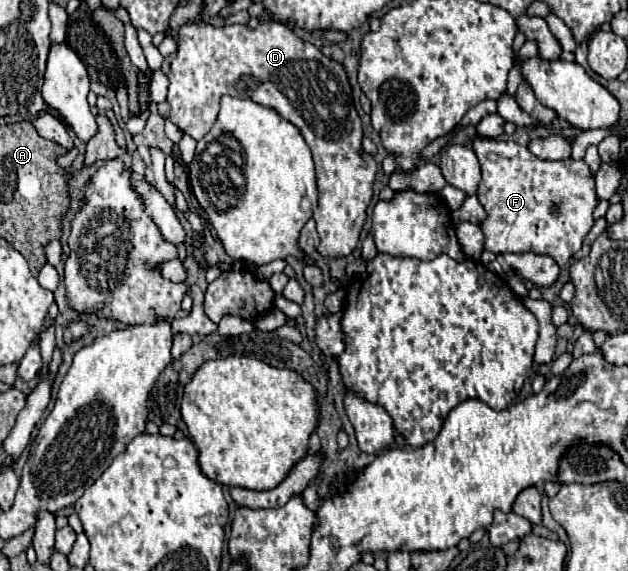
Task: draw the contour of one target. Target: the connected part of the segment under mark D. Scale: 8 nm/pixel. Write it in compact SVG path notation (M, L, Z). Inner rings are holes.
M195 18L185 22L179 30L171 30L167 26L165 34L177 40L177 54L167 74L169 76L167 102L171 106L169 120L191 138L201 140L211 130L217 118L219 98L223 94L237 98L251 98L257 104L277 110L279 116L283 116L301 130L315 160L319 208L313 212L313 220L317 222L317 232L321 238L317 252L325 258L349 256L357 248L367 216L365 210L373 198L373 182L379 166L373 160L373 156L365 154L361 148L363 128L361 128L361 118L351 100L351 86L345 68L339 62L323 56L319 48L315 48L311 42L301 40L289 26L277 20L263 20L257 24L257 28L249 28L241 24L213 28L201 18Z

